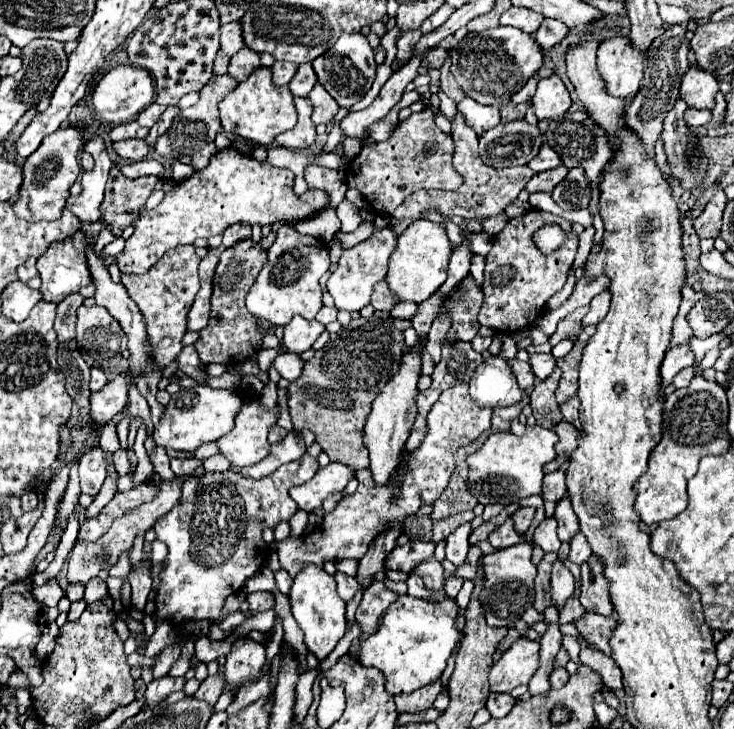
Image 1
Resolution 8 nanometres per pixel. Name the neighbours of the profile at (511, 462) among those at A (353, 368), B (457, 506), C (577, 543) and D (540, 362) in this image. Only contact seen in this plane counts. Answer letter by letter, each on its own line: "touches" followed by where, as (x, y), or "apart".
A: apart
B: touches (468, 470)
C: apart
D: apart

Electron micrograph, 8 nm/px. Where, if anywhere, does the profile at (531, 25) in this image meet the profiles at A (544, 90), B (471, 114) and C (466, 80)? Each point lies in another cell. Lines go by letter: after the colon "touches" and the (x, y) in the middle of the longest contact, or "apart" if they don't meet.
A: apart
B: apart
C: touches (517, 28)

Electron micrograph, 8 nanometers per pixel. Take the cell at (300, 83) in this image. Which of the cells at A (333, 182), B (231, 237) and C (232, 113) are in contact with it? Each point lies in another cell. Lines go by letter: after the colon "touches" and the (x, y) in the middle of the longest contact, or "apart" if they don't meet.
A: apart
B: apart
C: touches (290, 90)

